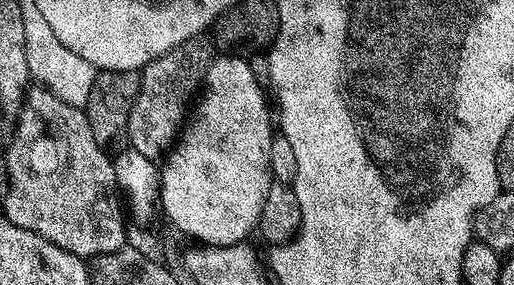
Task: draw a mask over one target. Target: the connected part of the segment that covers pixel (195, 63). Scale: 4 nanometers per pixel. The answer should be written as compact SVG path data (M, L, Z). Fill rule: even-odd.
M191 41L186 47L178 48L177 52L168 50L168 54L148 62L141 68L140 90L136 94L136 102L132 106L132 114L126 127L131 149L158 162L174 147L174 142L178 139L178 134L182 131L191 111L192 101L195 99L194 91L197 88L199 91L206 79L204 69L207 56L209 49L206 41Z

